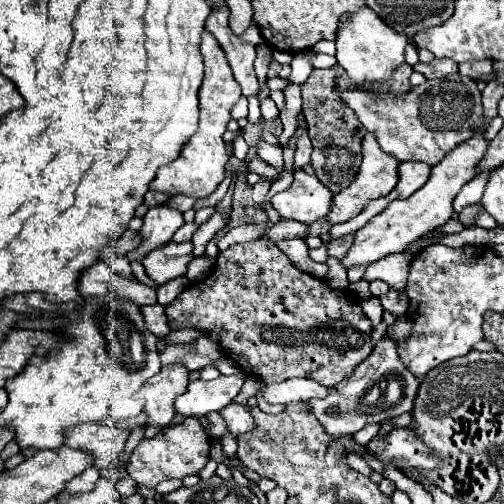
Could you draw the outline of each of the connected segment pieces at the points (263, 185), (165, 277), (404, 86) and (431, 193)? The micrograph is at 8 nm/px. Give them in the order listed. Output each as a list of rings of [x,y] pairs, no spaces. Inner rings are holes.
[[[260,179],[260,181],[254,185],[254,189],[252,189],[252,197],[254,197],[254,201],[256,201],[260,207],[264,207],[264,203],[266,203],[266,193],[268,193],[268,189],[270,189],[270,181],[264,181],[264,179]]]
[[[170,241],[170,243],[166,243],[164,247],[158,247],[156,251],[148,253],[148,255],[144,257],[142,265],[144,265],[148,277],[156,281],[156,285],[164,285],[164,283],[170,281],[170,279],[176,279],[176,277],[184,275],[184,273],[186,273],[186,265],[192,261],[192,257],[194,257],[194,255],[192,255],[192,243],[174,243],[174,241]]]
[[[408,63],[400,65],[394,73],[394,79],[392,79],[392,93],[398,93],[398,95],[406,95],[412,85],[410,85],[410,73],[412,73],[412,67]]]
[[[474,135],[472,139],[460,143],[456,149],[448,151],[448,155],[432,167],[432,175],[420,191],[412,193],[404,201],[392,201],[384,211],[380,211],[372,221],[368,221],[362,229],[356,231],[356,239],[348,251],[348,255],[342,259],[344,267],[352,265],[370,265],[390,253],[402,253],[406,251],[408,243],[432,233],[432,229],[444,225],[452,217],[452,201],[458,195],[460,187],[476,177],[476,167],[480,165],[480,159],[486,155],[488,141],[484,135]]]

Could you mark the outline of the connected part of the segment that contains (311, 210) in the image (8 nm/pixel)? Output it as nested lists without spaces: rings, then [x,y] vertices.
[[[294,171],[294,183],[286,191],[276,193],[270,199],[270,203],[280,213],[282,219],[294,219],[300,223],[314,223],[316,219],[322,219],[328,215],[328,211],[332,207],[332,197],[334,197],[332,191],[326,185],[322,185],[318,181],[318,177],[312,177],[304,171]]]

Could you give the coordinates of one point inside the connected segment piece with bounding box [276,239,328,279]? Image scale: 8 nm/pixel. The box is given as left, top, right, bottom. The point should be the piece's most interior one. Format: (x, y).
(296, 249)

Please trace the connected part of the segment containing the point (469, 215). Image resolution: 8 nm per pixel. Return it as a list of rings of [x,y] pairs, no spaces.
[[[474,203],[474,205],[468,205],[468,207],[464,207],[462,209],[462,213],[458,215],[458,219],[460,219],[460,223],[464,223],[464,227],[474,227],[476,223],[476,217],[480,215],[480,209],[482,209],[482,205],[480,203]]]

